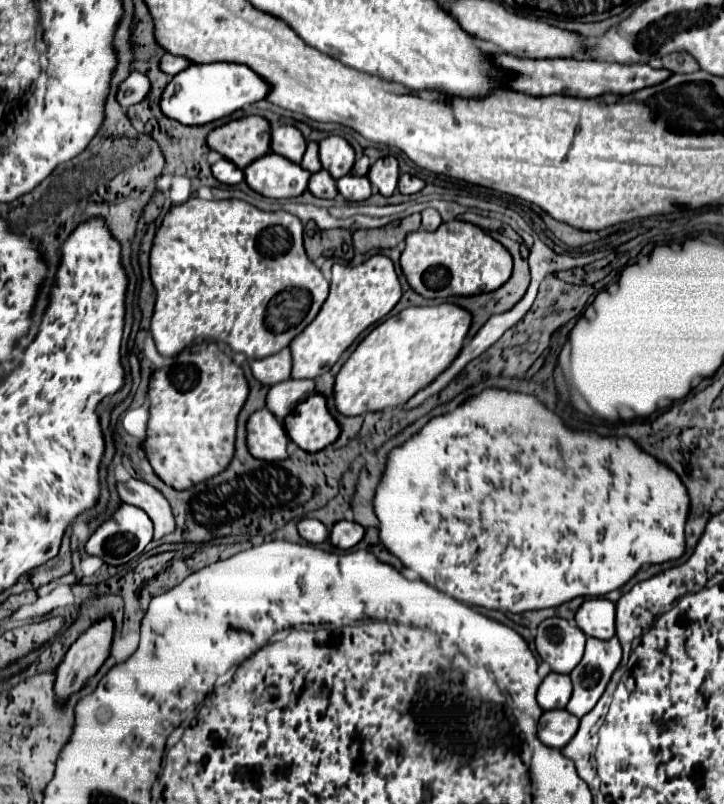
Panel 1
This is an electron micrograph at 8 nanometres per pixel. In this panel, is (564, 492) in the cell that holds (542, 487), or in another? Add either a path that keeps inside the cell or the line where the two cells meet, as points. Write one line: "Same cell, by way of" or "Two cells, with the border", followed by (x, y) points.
Same cell, by way of (553, 488)

